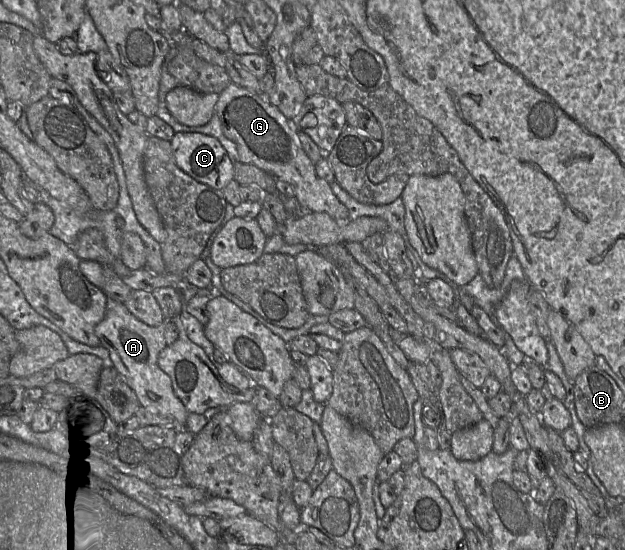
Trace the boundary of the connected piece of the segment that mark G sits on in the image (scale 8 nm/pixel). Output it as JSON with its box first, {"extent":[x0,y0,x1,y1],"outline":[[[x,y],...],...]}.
{"extent":[215,83,349,221],"outline":[[[230,83],[219,94],[215,113],[222,123],[224,135],[236,145],[238,161],[254,165],[278,180],[291,184],[294,196],[307,211],[327,213],[337,221],[349,218],[347,208],[333,193],[330,184],[317,175],[315,163],[302,148],[297,128],[269,102],[266,95]]]}

